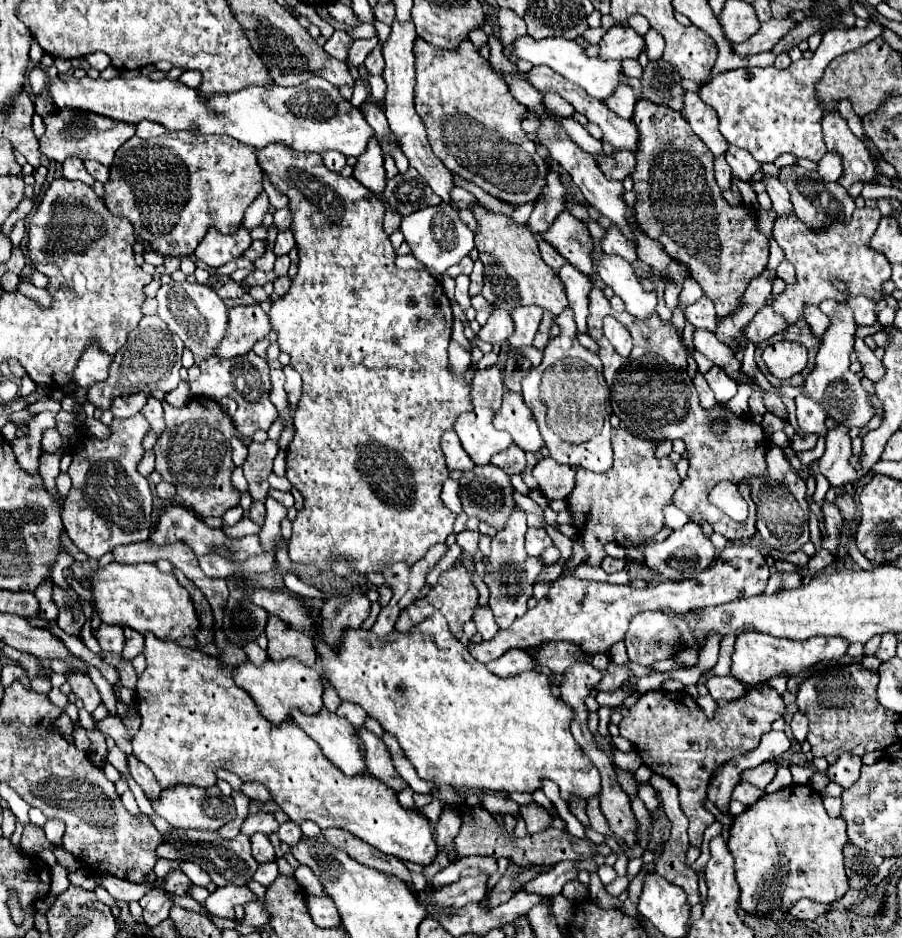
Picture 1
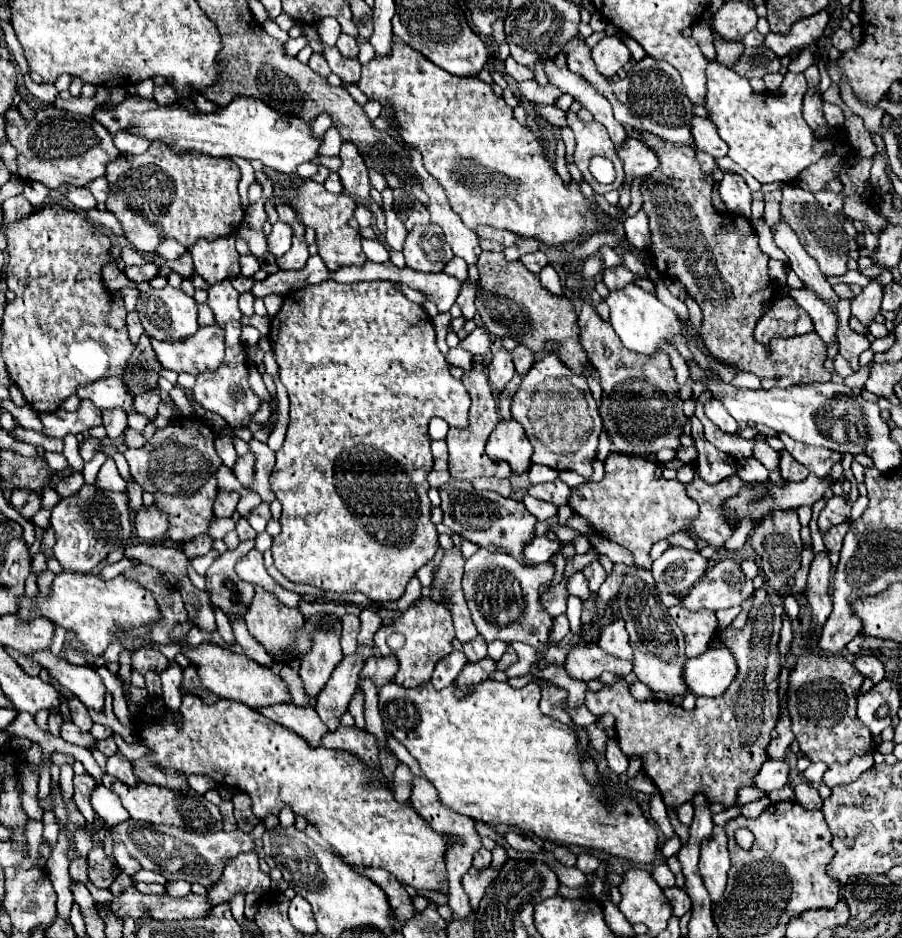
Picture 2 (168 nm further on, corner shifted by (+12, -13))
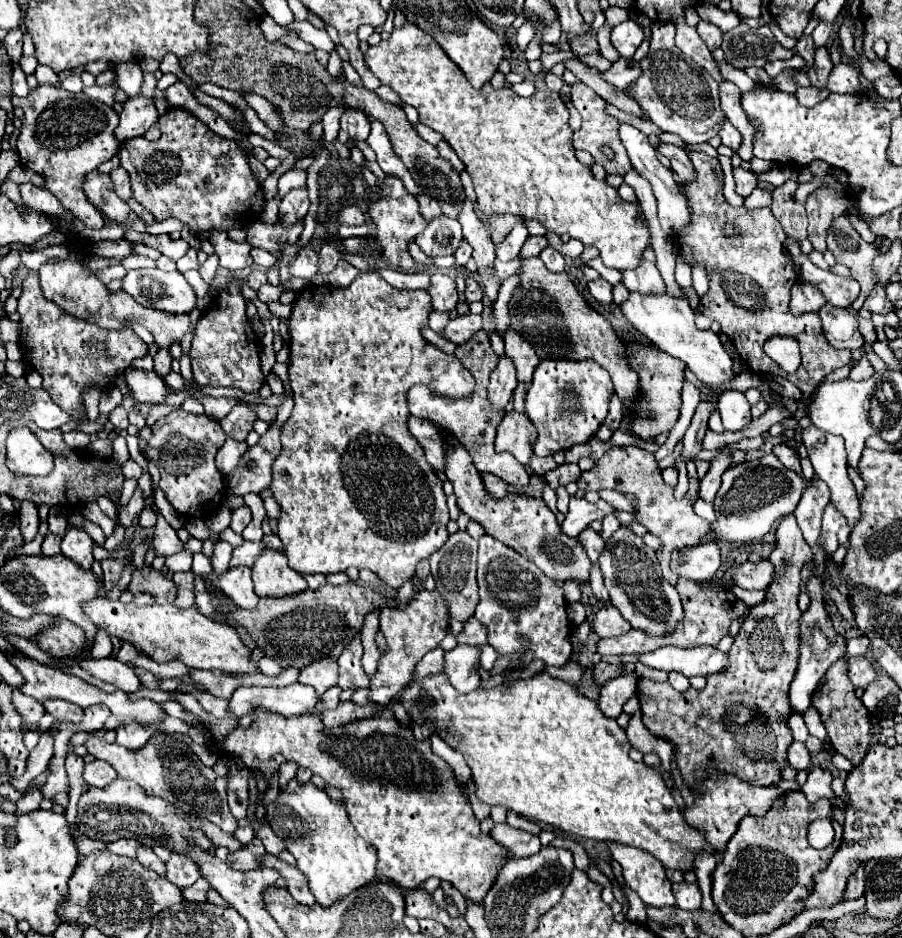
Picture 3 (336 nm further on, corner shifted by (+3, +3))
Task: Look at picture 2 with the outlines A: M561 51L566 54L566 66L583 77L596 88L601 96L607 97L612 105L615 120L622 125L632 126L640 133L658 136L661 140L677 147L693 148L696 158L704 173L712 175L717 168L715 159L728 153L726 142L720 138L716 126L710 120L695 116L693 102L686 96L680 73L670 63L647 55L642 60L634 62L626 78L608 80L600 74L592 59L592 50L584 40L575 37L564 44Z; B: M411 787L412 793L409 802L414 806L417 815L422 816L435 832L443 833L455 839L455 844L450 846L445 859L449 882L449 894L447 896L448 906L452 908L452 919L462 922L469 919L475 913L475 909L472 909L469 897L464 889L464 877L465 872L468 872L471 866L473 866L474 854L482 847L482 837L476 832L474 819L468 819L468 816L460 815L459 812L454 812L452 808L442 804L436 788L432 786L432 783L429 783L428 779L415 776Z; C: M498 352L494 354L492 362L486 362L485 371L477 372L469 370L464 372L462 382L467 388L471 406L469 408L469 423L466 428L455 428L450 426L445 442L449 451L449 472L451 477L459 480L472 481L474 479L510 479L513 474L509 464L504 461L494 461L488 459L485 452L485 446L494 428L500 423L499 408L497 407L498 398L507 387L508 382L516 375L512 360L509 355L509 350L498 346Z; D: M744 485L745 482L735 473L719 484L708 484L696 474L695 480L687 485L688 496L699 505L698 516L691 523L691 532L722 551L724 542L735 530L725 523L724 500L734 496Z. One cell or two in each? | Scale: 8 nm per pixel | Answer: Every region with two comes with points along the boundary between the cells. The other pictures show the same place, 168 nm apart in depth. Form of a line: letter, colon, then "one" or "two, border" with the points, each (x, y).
A: two, border (695, 116), (690, 123), (693, 140), (700, 149), (715, 158)
B: one
C: two, border (485, 369), (488, 387), (496, 396)
D: one

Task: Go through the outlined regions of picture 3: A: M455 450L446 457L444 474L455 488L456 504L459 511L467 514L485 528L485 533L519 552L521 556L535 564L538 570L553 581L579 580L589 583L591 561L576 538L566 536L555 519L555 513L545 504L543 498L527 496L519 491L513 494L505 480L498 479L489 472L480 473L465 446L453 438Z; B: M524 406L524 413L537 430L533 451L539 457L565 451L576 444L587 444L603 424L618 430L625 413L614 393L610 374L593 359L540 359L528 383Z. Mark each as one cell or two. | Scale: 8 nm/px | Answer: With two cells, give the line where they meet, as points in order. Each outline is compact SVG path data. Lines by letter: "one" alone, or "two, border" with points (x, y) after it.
A: two, border (481, 473), (480, 477), (484, 487), (491, 495), (500, 498), (509, 492)
B: two, border (613, 393), (609, 396), (607, 412), (603, 420), (604, 423)

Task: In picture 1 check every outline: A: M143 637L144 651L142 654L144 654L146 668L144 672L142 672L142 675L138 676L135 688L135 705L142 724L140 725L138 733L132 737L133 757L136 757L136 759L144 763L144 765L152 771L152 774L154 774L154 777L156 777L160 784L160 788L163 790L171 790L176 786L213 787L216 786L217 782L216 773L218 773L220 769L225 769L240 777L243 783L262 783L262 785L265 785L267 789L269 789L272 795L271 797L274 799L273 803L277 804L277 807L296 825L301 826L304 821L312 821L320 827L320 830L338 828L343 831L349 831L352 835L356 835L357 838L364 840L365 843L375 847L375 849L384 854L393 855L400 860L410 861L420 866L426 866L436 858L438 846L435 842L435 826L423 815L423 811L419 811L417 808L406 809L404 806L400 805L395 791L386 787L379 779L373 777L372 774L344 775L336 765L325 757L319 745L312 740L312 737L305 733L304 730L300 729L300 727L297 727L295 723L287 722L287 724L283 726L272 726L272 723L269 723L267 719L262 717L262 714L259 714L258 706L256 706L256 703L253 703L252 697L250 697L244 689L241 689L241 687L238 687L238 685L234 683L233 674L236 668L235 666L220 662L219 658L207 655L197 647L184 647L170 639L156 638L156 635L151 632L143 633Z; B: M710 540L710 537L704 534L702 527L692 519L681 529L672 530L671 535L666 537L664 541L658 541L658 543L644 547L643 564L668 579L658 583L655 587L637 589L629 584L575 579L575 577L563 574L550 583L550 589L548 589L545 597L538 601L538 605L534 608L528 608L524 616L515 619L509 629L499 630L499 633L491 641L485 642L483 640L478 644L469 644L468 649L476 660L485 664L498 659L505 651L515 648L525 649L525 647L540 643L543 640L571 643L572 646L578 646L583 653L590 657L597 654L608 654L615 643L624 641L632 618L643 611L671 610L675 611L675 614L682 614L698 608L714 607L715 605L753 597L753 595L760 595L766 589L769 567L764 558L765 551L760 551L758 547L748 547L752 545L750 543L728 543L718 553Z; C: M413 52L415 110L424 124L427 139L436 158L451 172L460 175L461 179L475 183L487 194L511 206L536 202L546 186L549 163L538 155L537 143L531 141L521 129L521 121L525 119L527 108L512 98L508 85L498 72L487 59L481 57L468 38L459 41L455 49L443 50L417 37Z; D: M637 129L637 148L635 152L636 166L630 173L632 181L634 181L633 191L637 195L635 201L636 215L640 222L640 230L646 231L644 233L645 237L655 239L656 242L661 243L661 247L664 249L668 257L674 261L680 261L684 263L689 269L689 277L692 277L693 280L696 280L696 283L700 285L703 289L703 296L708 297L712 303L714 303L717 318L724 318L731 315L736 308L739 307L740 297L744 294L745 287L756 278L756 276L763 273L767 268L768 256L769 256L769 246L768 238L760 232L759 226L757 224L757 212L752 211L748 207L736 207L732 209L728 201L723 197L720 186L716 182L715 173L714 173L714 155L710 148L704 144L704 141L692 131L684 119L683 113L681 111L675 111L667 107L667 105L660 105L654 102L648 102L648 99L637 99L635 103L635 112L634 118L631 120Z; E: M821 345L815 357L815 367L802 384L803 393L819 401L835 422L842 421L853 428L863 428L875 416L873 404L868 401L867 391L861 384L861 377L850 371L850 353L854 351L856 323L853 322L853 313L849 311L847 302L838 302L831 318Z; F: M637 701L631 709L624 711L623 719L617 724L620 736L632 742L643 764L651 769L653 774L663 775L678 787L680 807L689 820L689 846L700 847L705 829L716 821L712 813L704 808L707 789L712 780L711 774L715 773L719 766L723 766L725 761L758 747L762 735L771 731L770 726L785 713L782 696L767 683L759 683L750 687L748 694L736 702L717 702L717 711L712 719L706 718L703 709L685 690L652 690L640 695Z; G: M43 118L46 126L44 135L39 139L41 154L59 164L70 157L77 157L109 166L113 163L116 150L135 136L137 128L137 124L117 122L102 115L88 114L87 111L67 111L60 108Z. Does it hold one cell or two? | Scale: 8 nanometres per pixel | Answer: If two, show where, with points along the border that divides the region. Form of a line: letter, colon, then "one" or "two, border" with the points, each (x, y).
A: one
B: two, border (718, 553), (704, 570), (680, 580), (668, 580)
C: one
D: one
E: one
F: one
G: one

